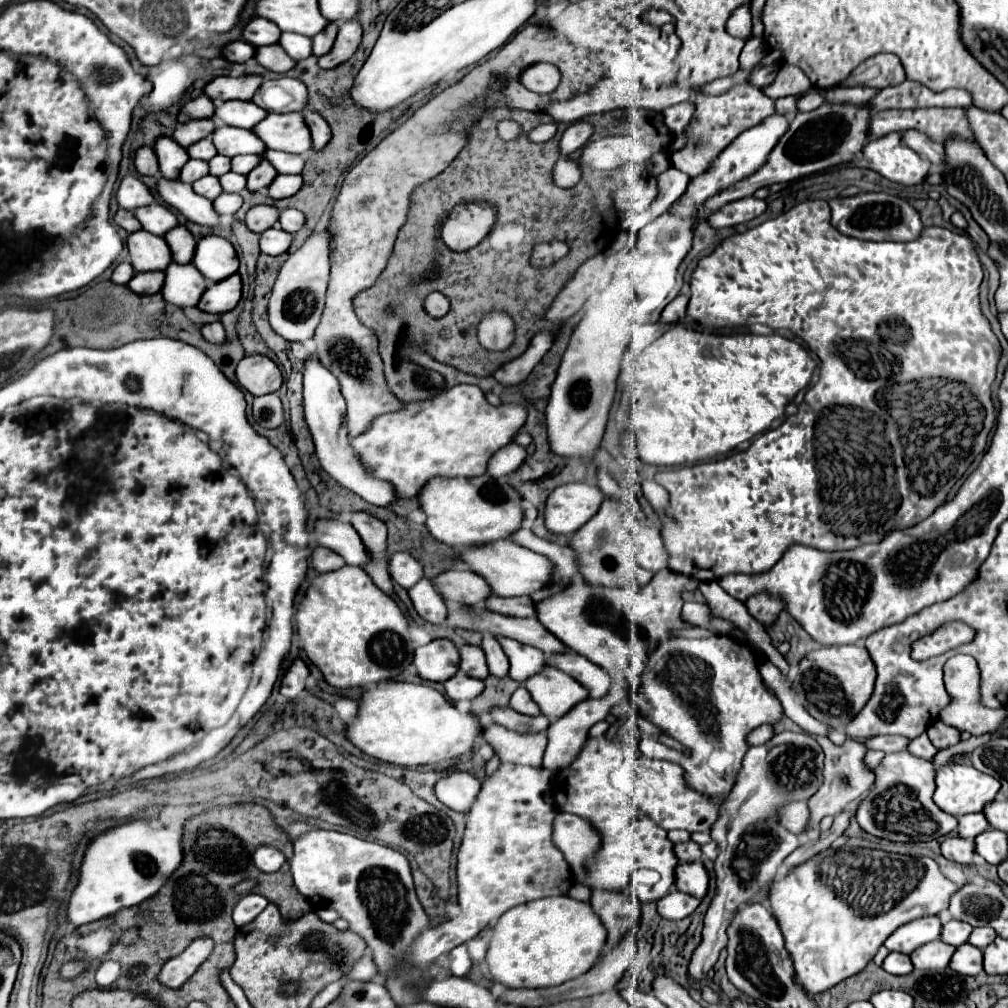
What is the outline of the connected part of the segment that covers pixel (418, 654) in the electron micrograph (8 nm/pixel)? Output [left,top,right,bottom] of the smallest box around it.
[415,639,459,681]

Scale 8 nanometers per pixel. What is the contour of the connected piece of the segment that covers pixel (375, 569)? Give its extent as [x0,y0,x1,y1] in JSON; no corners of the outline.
[351,513,393,595]

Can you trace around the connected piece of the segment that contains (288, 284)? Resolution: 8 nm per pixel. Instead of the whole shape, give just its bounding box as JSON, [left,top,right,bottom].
[267,229,331,343]

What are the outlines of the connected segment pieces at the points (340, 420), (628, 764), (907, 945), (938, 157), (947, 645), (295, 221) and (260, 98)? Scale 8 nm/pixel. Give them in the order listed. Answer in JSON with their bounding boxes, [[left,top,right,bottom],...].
[[303,357,395,507],[609,727,723,833],[885,915,943,953],[901,131,945,167],[911,621,975,661],[279,209,305,233],[253,77,307,113]]

